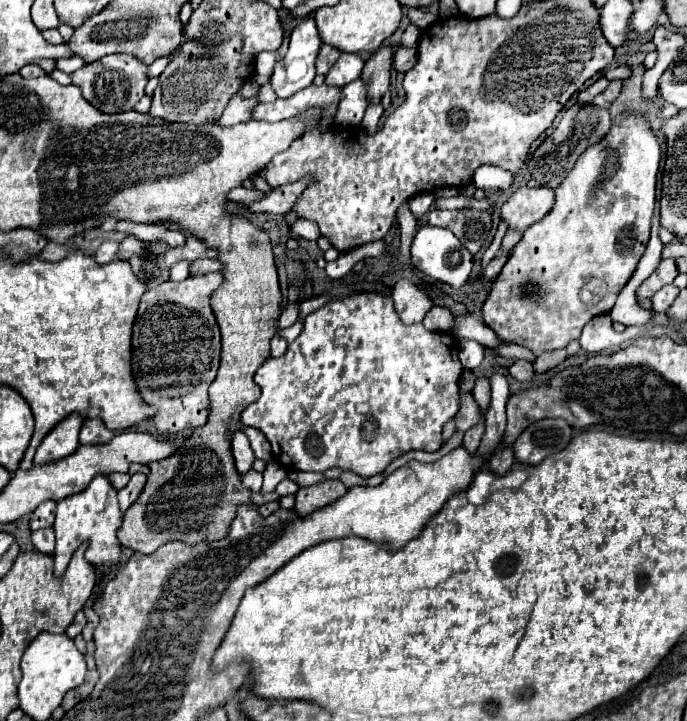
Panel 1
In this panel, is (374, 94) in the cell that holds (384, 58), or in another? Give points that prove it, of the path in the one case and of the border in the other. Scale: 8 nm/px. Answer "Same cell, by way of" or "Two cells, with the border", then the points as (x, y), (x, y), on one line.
Same cell, by way of (376, 76)

